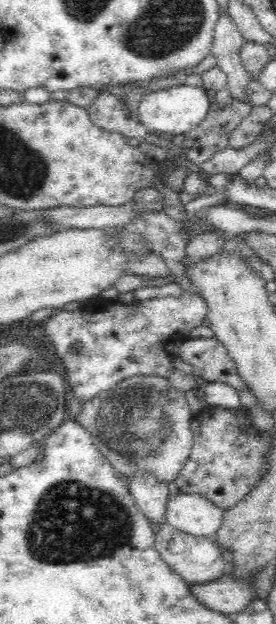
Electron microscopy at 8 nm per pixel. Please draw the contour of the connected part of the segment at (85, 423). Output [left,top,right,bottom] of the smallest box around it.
[73,376,195,483]

